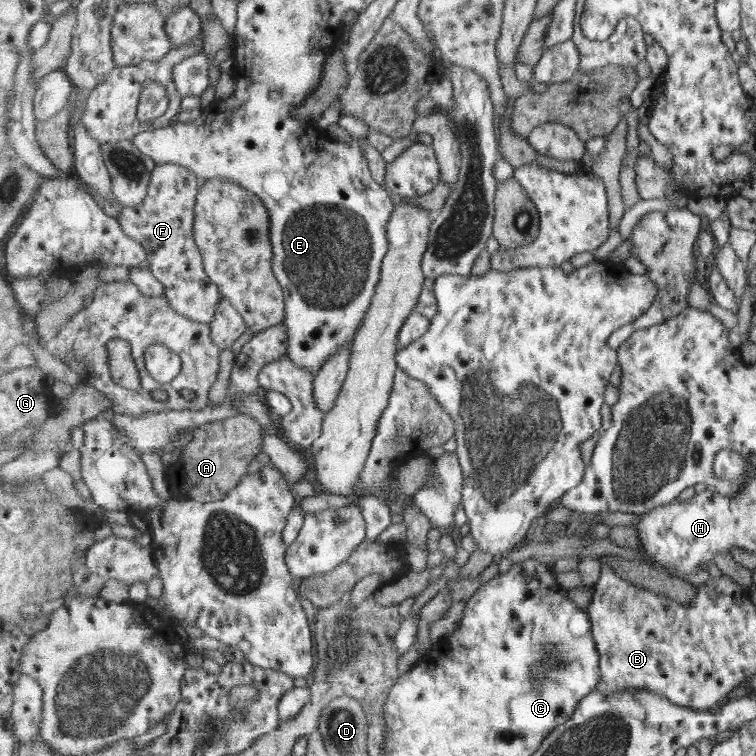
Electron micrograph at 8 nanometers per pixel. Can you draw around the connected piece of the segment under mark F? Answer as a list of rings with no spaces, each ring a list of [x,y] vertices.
[[[157,164],[153,169],[148,195],[141,204],[126,207],[119,221],[123,230],[135,240],[138,240],[147,250],[146,266],[164,284],[164,294],[177,312],[191,320],[210,324],[216,318],[218,304],[222,294],[204,267],[204,256],[198,247],[194,232],[195,208],[197,195],[200,194],[201,178],[190,168],[178,164]]]

